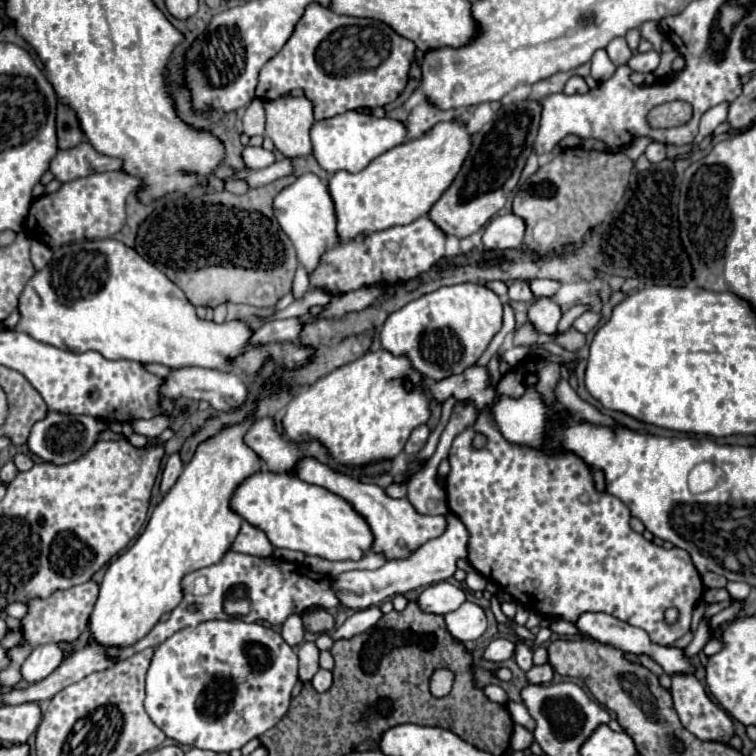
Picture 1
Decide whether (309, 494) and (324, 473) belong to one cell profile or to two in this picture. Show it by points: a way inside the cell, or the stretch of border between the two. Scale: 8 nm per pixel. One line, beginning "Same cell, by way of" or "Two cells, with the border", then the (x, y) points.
Two cells, with the border (293, 473), (293, 475), (296, 475), (300, 480), (304, 480), (308, 484), (322, 486), (322, 488), (337, 494), (340, 498), (346, 500), (361, 516)

